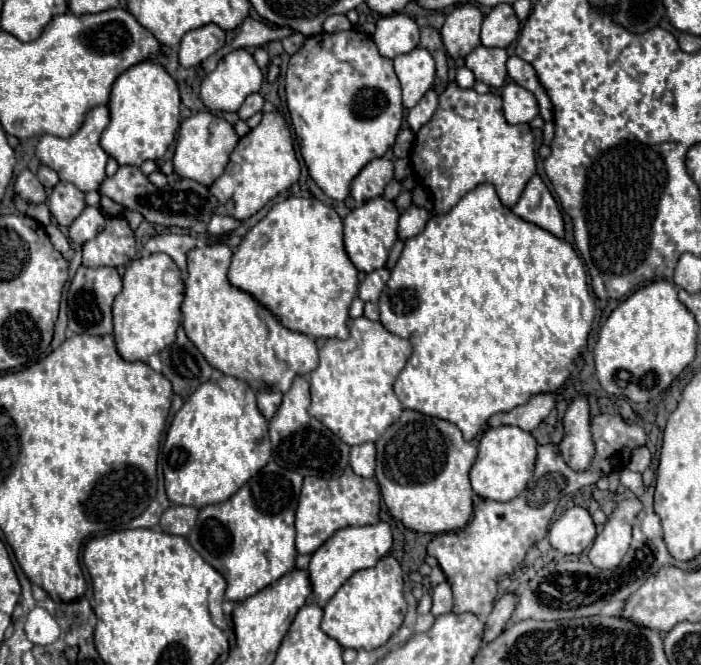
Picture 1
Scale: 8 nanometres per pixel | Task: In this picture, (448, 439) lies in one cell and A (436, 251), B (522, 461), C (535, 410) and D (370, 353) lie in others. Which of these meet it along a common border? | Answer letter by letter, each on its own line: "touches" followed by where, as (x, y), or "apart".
A: touches (442, 419)
B: touches (470, 469)
C: apart
D: touches (390, 425)

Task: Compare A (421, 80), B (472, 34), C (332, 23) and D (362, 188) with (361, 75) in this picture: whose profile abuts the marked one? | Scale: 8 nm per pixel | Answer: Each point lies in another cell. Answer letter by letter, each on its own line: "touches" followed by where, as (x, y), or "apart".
A: touches (399, 84)
B: apart
C: touches (336, 31)
D: touches (361, 170)

